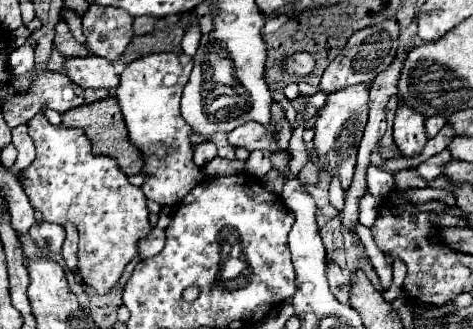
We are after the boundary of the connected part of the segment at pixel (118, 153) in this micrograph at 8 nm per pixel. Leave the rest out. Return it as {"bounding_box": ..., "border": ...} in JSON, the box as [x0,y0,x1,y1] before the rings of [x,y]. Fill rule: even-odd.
{"bounding_box":[61,96,143,176],"border":[[[113,96],[109,98],[103,98],[103,100],[97,100],[93,104],[85,104],[85,106],[77,106],[73,110],[67,110],[63,114],[63,122],[61,126],[65,128],[81,128],[85,130],[87,138],[91,140],[93,144],[93,152],[95,154],[107,154],[107,156],[113,156],[121,170],[131,176],[131,174],[137,174],[141,172],[143,168],[143,156],[139,152],[139,148],[135,148],[131,142],[129,142],[129,132],[127,132],[127,126],[123,122],[123,114],[121,114],[121,108],[117,104],[117,100]]]}

